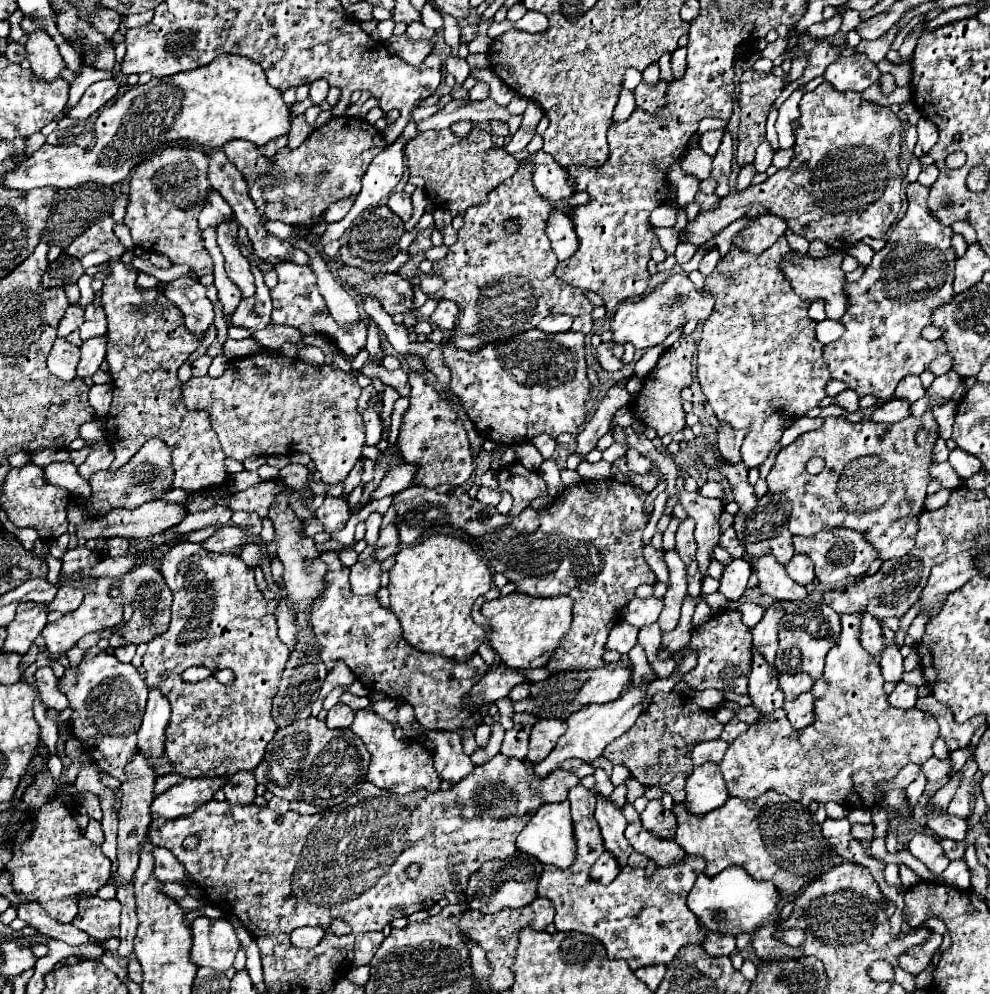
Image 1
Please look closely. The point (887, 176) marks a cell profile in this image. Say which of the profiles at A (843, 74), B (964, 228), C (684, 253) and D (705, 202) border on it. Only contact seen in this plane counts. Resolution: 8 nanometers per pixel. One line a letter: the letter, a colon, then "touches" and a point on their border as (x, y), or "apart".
A: touches (840, 90)
B: apart
C: touches (690, 242)
D: touches (712, 207)

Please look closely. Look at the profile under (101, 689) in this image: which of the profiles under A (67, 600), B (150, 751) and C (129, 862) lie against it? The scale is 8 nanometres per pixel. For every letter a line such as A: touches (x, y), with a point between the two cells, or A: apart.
A: apart
B: touches (141, 719)
C: touches (127, 767)

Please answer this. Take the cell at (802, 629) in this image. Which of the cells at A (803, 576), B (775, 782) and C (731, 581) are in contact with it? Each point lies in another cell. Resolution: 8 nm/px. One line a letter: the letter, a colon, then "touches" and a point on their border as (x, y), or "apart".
A: apart
B: touches (831, 648)
C: apart

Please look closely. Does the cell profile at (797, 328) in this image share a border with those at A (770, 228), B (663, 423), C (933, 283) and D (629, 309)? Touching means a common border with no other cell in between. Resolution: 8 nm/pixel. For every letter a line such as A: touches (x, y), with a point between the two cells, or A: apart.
A: touches (760, 251)
B: touches (694, 360)
C: touches (825, 363)
D: touches (712, 305)

